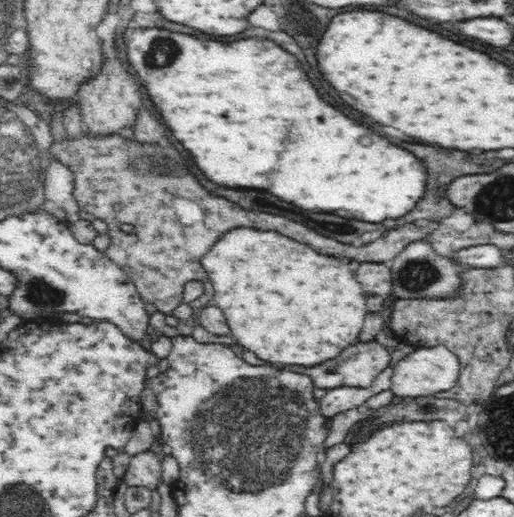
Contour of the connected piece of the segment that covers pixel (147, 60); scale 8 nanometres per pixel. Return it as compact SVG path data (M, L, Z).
M127 29L120 39L125 39L129 65L151 93L155 111L209 181L231 189L263 189L305 211L335 213L367 223L397 221L423 197L427 179L423 163L371 129L353 125L341 111L327 105L299 61L273 41L201 41L167 29Z

